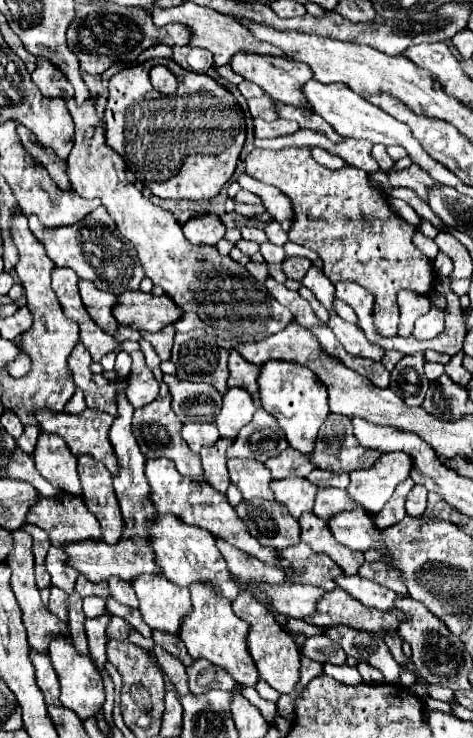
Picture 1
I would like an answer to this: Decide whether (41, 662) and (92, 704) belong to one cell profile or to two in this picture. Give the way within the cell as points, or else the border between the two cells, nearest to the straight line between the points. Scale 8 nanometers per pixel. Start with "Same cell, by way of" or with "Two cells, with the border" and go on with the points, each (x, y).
Two cells, with the border (47, 653), (50, 655), (51, 663), (55, 670), (55, 675), (58, 675), (58, 680), (60, 683), (59, 695), (62, 707)

